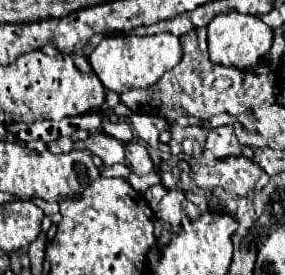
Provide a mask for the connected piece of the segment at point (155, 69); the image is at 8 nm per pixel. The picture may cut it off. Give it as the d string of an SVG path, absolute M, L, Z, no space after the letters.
M172 33L160 35L118 35L118 37L102 37L96 49L90 53L88 61L92 71L102 81L102 85L114 93L124 93L132 87L152 87L164 71L170 71L182 59L180 39Z

